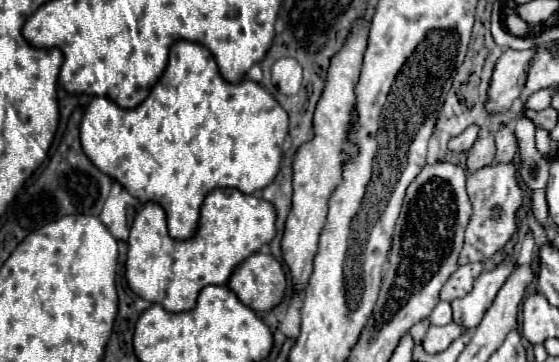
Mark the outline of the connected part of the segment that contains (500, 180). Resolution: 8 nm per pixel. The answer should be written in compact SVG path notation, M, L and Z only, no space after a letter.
M514 161L506 165L492 163L476 173L472 173L466 181L466 191L472 203L470 223L464 235L464 247L458 257L458 265L466 263L482 263L490 259L498 249L502 249L516 231L516 211L524 203L524 189L518 181L518 167Z

